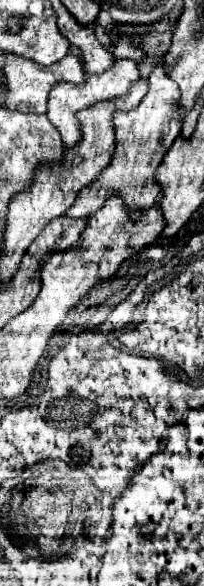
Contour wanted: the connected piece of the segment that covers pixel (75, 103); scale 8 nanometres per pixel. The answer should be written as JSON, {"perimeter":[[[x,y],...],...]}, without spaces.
{"perimeter":[[[118,59],[118,61],[114,61],[114,65],[106,73],[98,73],[98,75],[96,73],[86,73],[86,81],[82,85],[66,85],[64,81],[62,81],[62,85],[56,85],[50,91],[50,101],[48,101],[48,113],[46,115],[48,115],[50,123],[60,131],[64,145],[74,147],[80,139],[80,125],[76,121],[76,111],[86,109],[86,107],[94,105],[100,99],[126,95],[130,83],[136,81],[136,79],[140,79],[138,65],[130,59]]]}

